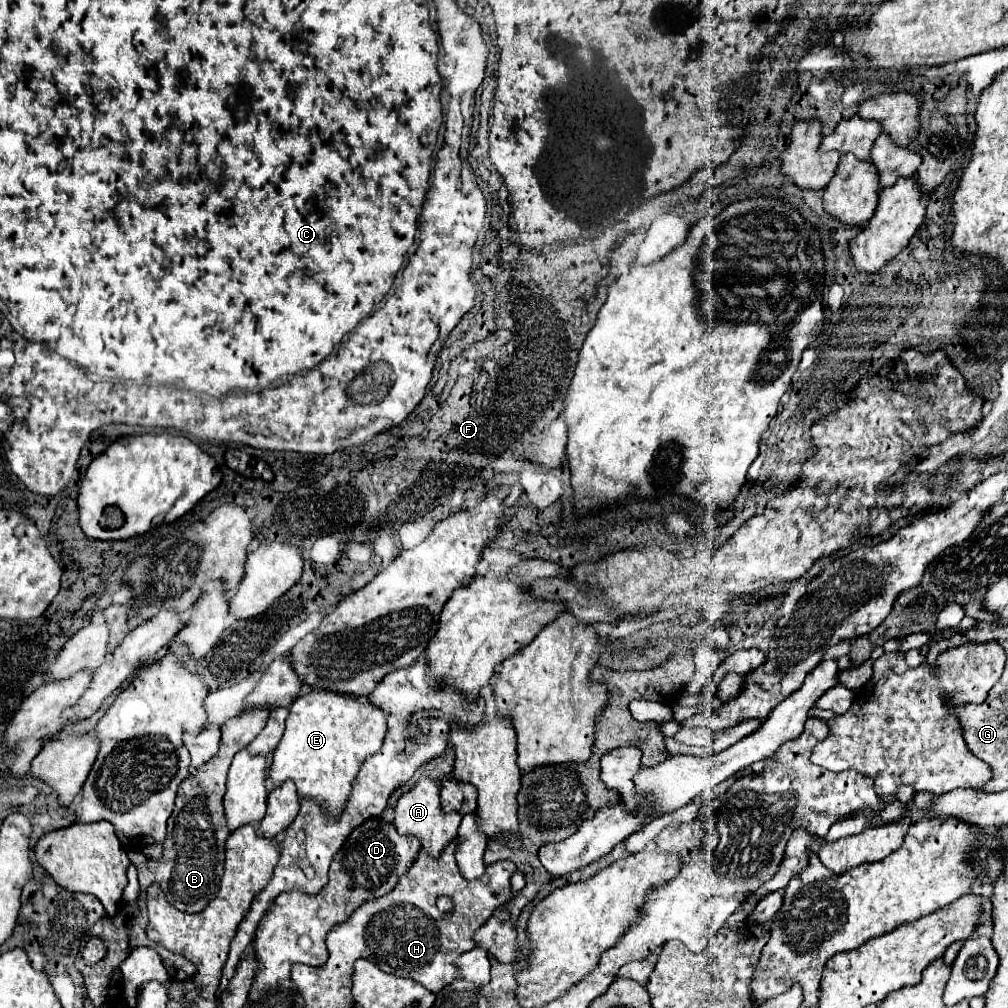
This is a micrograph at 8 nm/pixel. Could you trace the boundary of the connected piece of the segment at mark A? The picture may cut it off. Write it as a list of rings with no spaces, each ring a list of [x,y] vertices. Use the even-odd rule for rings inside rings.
[[[419,780],[415,788],[405,792],[395,810],[393,810],[393,824],[399,834],[403,836],[415,836],[421,840],[421,850],[425,850],[431,856],[439,856],[441,848],[451,844],[451,840],[457,838],[457,828],[461,822],[461,816],[457,812],[441,812],[441,802],[439,802],[439,786],[433,780]]]

